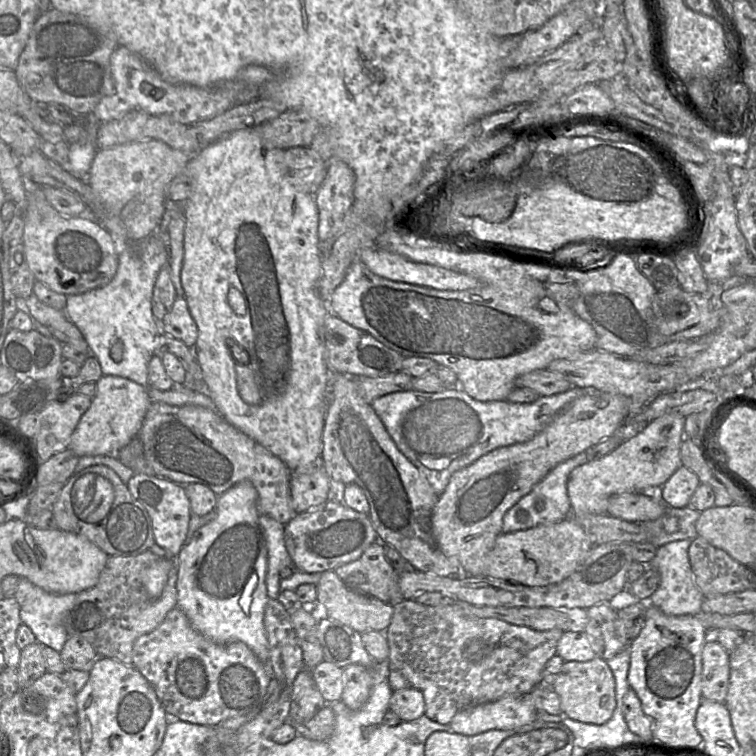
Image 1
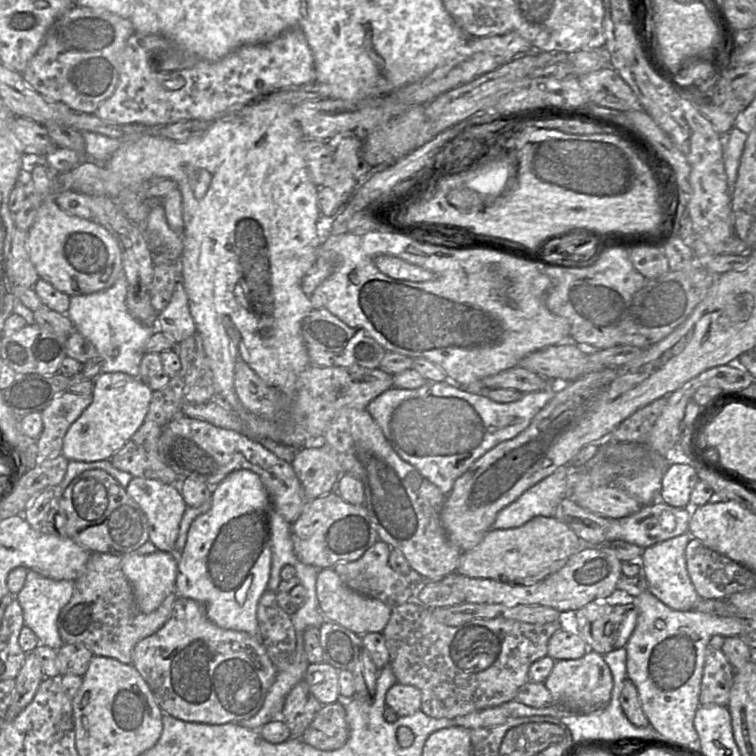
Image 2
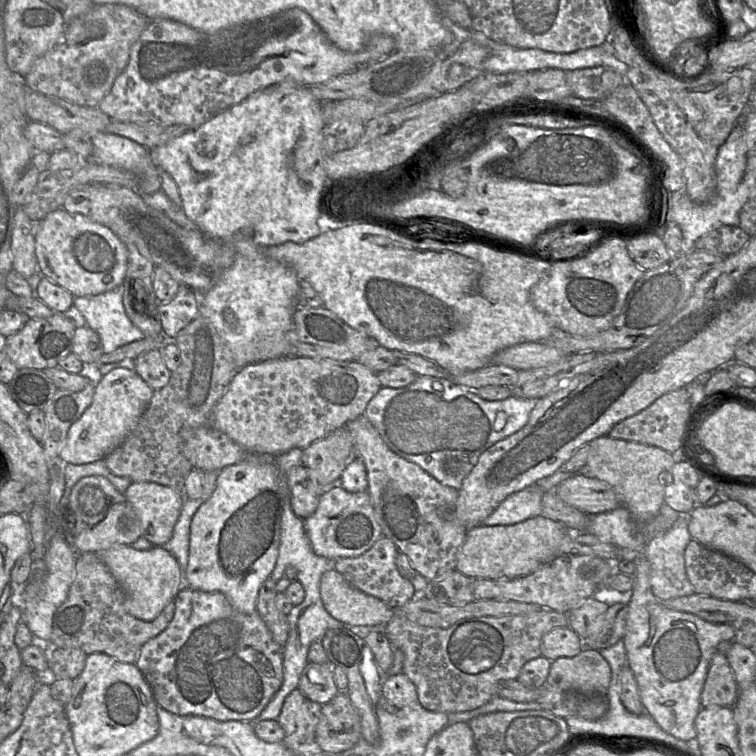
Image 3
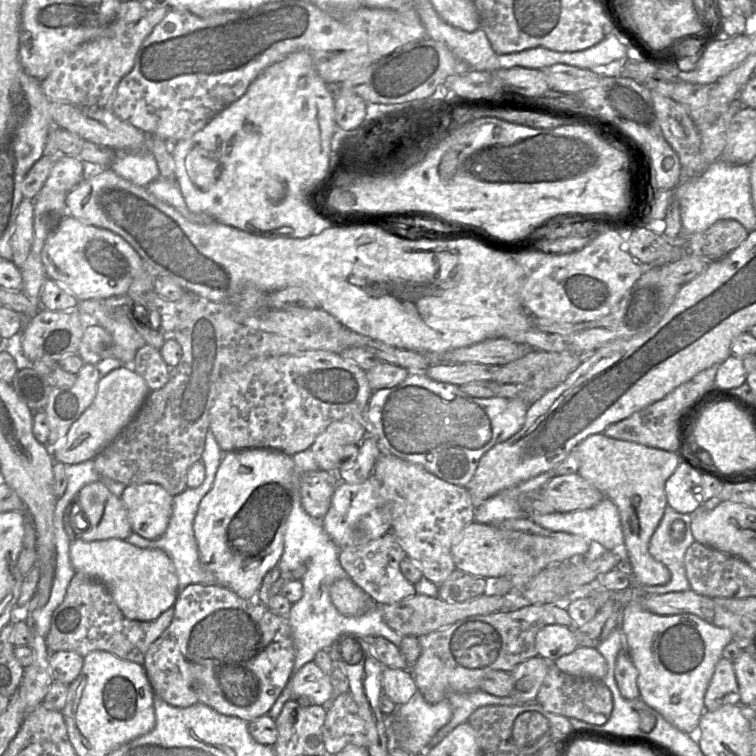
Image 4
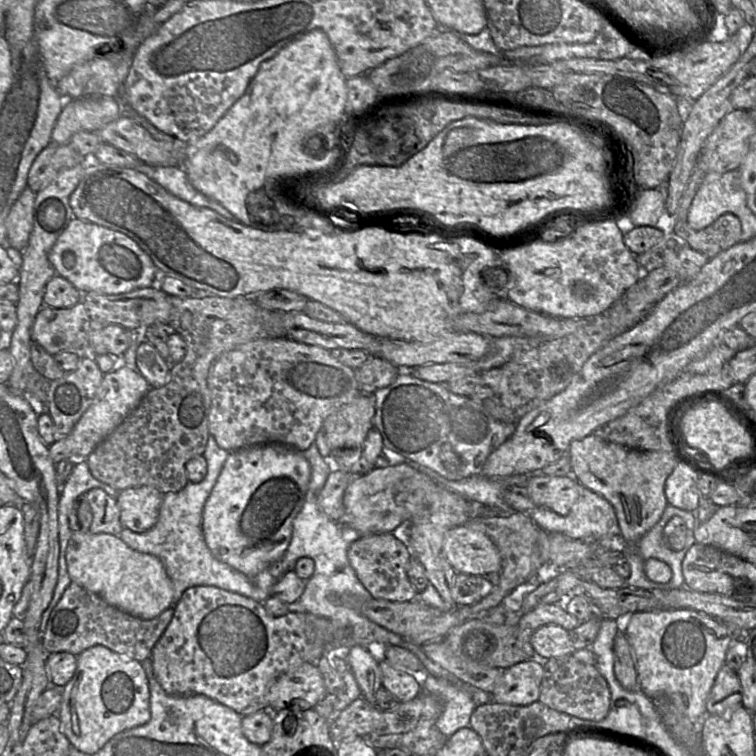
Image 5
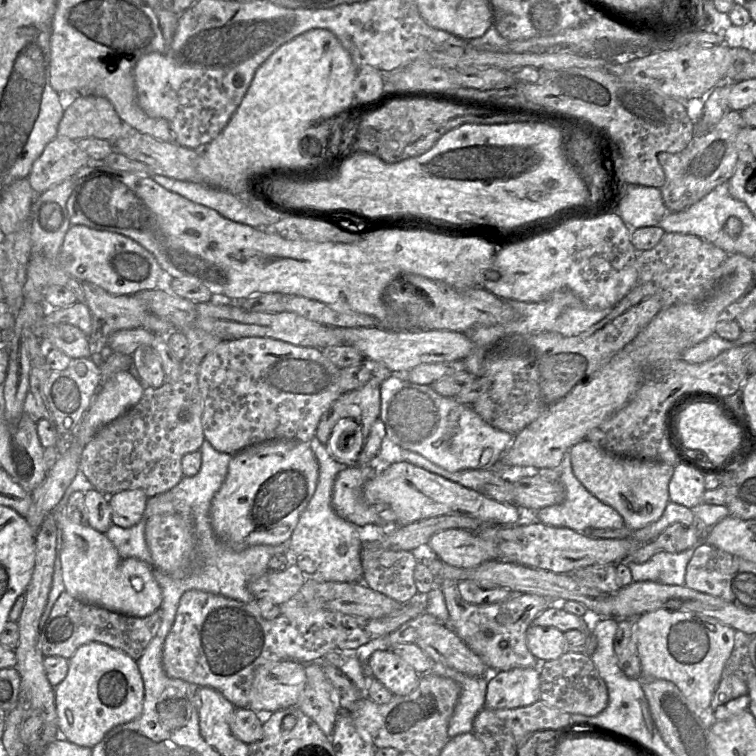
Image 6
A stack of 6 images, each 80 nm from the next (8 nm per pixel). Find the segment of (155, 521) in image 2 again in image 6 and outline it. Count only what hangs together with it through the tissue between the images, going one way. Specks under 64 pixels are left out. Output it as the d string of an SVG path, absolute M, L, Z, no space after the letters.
M126 490L108 495L112 509L112 523L121 528L130 528L144 516L149 497L142 490Z

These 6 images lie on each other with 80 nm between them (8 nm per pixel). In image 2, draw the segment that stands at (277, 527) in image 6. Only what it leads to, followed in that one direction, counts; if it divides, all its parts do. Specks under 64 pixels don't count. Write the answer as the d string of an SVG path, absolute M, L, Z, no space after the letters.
M237 470L228 475L221 483L212 487L211 508L193 520L188 531L186 545L177 560L177 573L175 581L175 592L177 597L188 598L198 601L205 607L207 618L217 626L246 632L251 635L258 635L259 626L257 623L257 607L261 595L267 589L271 561L272 561L272 512L278 515L269 498L269 495L260 479L260 477L250 470Z

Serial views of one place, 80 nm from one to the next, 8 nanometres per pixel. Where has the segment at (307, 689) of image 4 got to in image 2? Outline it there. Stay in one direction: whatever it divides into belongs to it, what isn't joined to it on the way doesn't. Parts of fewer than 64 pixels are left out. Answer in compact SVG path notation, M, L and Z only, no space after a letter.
M326 662L309 664L304 676L309 690L322 704L341 700L339 694L339 670Z

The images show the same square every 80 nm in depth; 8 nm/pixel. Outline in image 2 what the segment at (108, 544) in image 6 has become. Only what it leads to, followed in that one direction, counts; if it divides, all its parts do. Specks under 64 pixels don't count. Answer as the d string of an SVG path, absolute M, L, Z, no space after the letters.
M157 550L151 554L135 551L126 553L121 556L121 568L133 589L138 609L145 614L156 610L166 596L175 591L177 560L171 552Z

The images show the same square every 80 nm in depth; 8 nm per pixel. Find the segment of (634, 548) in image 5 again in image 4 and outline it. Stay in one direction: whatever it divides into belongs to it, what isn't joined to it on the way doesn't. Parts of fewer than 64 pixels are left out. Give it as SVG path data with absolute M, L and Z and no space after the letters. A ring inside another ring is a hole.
M667 505L661 521L651 536L648 552L656 561L668 568L670 580L667 584L656 586L632 584L637 597L690 590L684 566L684 556L687 548L694 541L690 514L679 513ZM675 520L682 520L685 523L685 536L679 542L672 541L669 534L670 526Z

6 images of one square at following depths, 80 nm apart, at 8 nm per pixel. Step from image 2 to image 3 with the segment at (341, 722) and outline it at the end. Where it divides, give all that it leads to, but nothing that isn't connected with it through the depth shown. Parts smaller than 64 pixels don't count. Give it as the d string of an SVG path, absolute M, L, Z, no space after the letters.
M338 692L328 703L322 705L315 739L321 749L331 755L339 755L349 750L363 738L359 714L346 692Z

